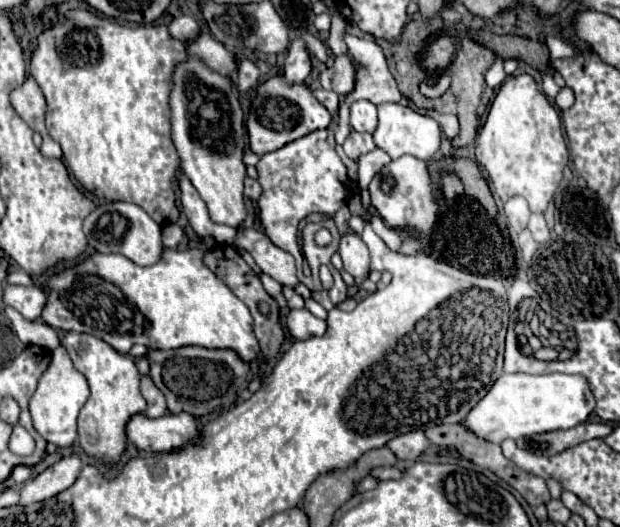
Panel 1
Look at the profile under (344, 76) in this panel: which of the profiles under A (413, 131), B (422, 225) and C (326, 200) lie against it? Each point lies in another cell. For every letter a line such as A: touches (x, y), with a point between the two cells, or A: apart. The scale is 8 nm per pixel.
A: apart
B: apart
C: apart

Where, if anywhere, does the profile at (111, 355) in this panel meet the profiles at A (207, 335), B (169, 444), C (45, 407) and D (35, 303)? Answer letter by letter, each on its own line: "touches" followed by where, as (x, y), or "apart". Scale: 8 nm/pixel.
A: touches (98, 338)
B: touches (127, 422)
C: touches (87, 383)
D: apart

